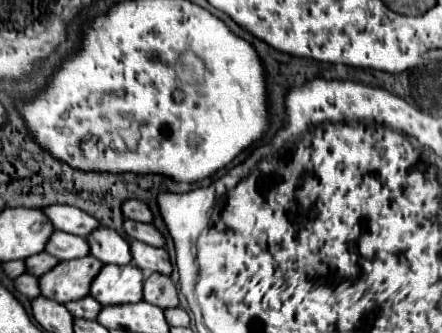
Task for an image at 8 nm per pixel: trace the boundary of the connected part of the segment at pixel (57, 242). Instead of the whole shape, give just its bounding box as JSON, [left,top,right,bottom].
[47,231,89,261]

